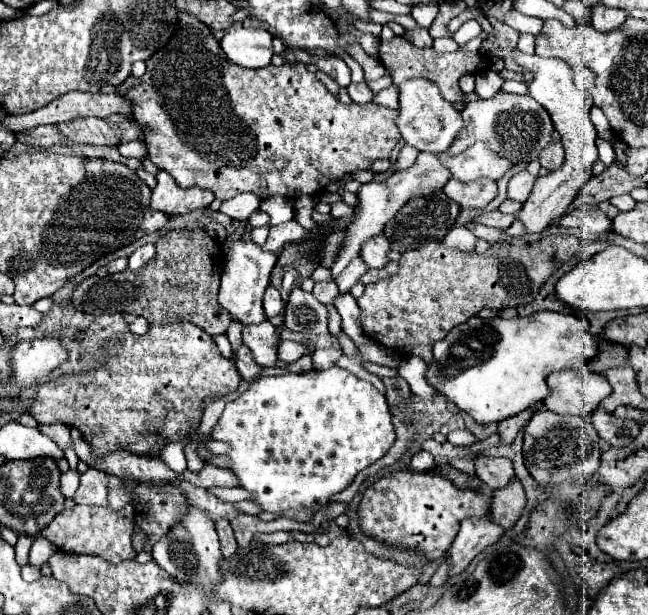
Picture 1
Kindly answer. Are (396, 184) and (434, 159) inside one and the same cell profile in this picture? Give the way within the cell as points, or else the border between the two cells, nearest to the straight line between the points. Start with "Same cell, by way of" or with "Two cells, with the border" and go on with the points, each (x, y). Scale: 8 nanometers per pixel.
Same cell, by way of (412, 172)

